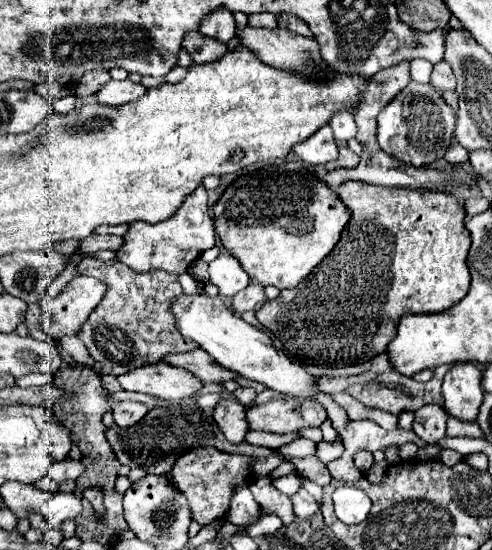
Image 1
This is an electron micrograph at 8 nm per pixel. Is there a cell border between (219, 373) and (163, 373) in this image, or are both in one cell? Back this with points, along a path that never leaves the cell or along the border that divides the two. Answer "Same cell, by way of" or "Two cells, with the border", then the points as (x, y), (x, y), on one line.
Two cells, with the border (162, 361), (171, 364), (172, 366), (183, 368), (185, 371), (191, 372), (194, 376), (196, 376), (197, 379), (200, 379), (205, 385)

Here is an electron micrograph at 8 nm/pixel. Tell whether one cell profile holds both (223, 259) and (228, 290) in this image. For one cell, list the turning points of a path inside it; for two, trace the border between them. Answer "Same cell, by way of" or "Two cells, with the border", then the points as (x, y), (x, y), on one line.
Same cell, by way of (229, 283)

